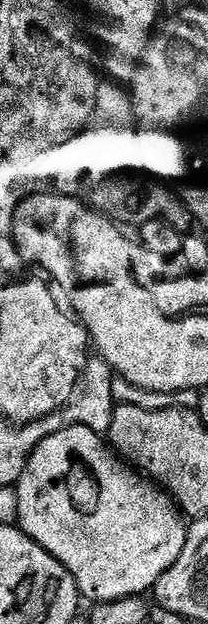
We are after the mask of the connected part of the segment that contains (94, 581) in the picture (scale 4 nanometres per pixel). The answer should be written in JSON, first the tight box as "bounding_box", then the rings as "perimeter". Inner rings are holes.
{"bounding_box":[17,427,189,603],"perimeter":[[[65,427],[65,431],[49,435],[33,451],[17,486],[17,507],[18,528],[75,576],[80,598],[88,597],[91,603],[150,594],[157,579],[185,551],[189,525],[171,494],[132,468],[100,434],[89,431],[89,427]]]}

